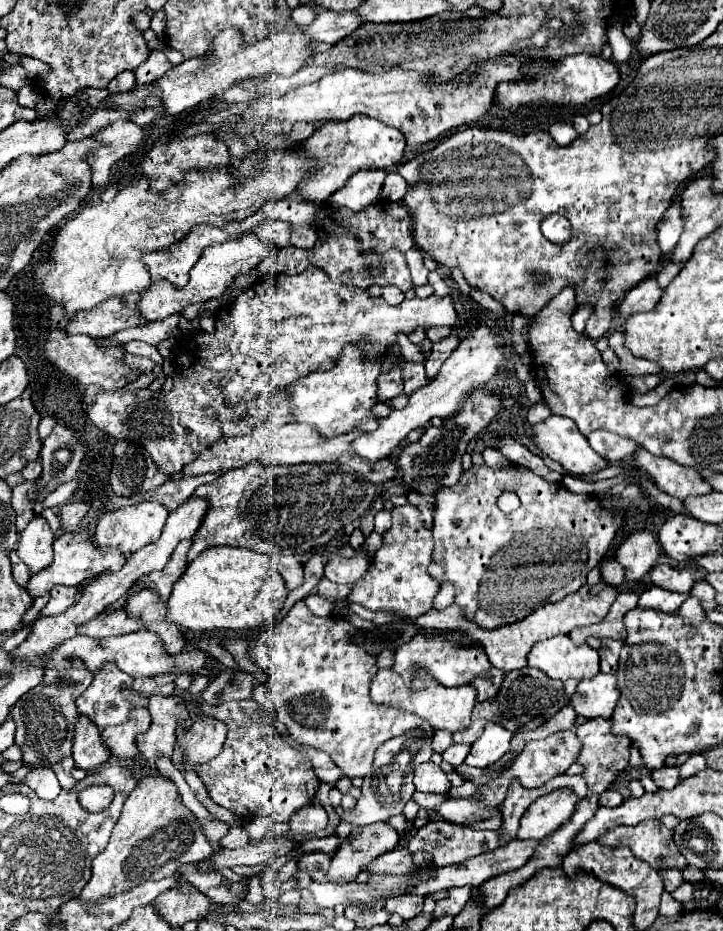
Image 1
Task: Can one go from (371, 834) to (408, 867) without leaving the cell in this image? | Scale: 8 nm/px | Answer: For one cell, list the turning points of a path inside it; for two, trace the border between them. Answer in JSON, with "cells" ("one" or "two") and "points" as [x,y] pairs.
{"cells":"two","points":[[365,868],[372,861],[374,861],[376,857],[382,856],[384,853],[387,853],[392,849],[396,849],[396,847],[401,844]]}

